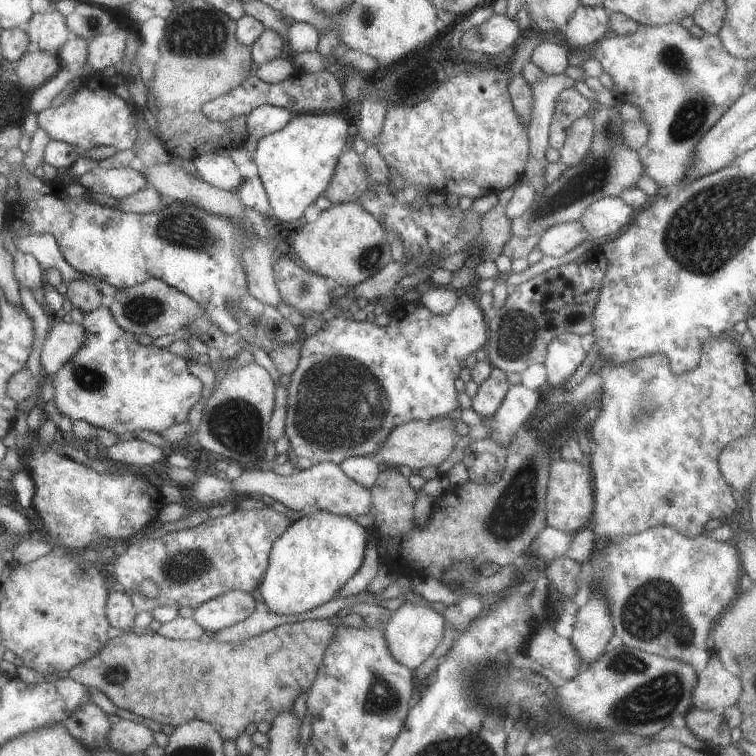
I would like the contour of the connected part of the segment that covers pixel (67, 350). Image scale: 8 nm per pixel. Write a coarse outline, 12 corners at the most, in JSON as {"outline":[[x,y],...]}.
{"outline":[[55,317],[40,350],[44,377],[84,346],[80,324]]}

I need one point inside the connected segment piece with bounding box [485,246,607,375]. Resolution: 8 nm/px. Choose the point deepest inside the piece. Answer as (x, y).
(562, 300)

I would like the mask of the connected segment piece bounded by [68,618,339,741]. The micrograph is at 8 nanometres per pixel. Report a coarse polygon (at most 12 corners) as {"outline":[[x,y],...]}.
{"outline":[[339,626],[242,642],[124,631],[71,680],[223,741],[307,693]]}

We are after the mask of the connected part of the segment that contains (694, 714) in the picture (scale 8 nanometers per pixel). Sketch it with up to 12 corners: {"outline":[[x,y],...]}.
{"outline":[[691,707],[686,726],[712,746],[732,743],[731,729],[722,714]]}

